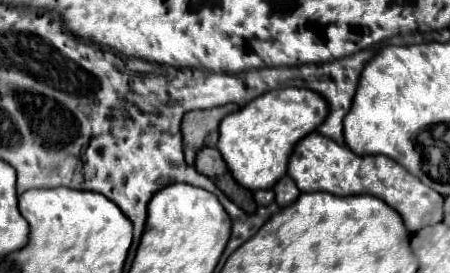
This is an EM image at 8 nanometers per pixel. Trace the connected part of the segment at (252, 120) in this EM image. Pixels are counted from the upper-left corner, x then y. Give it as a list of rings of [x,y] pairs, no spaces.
[[[299,87],[267,91],[221,121],[217,149],[241,187],[249,191],[273,189],[279,177],[287,173],[287,161],[295,143],[315,131],[327,113],[327,101],[315,91]]]

